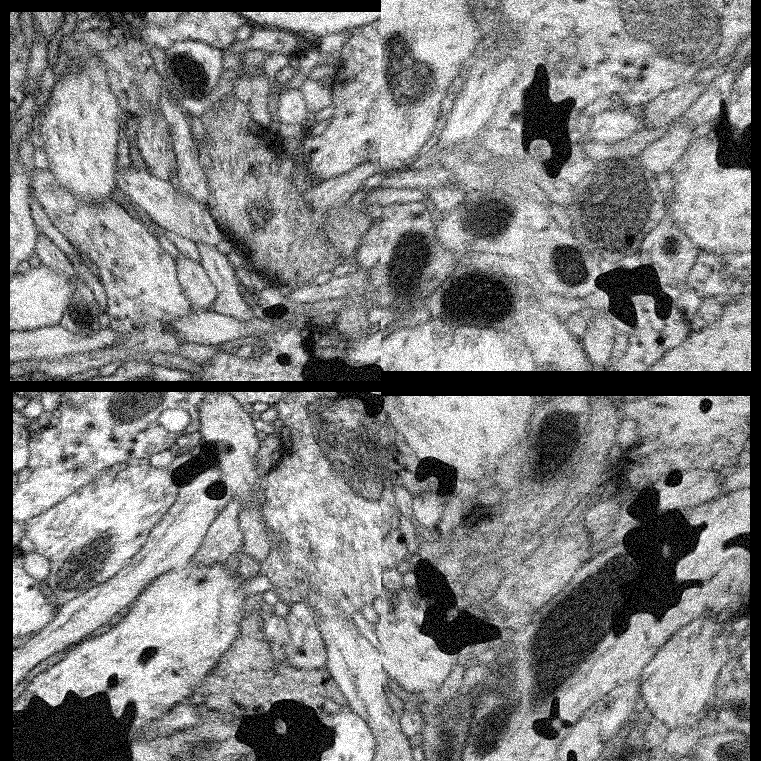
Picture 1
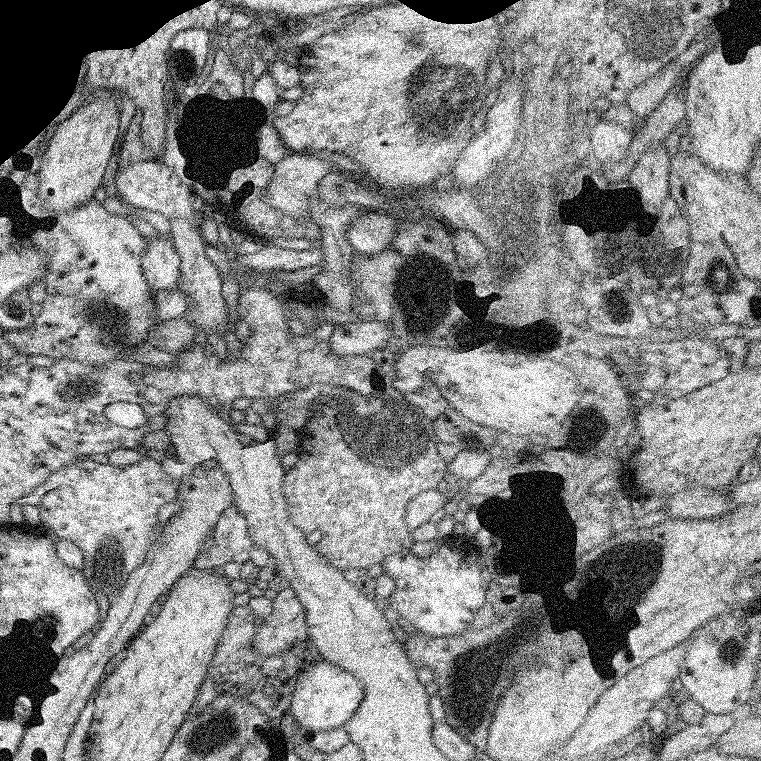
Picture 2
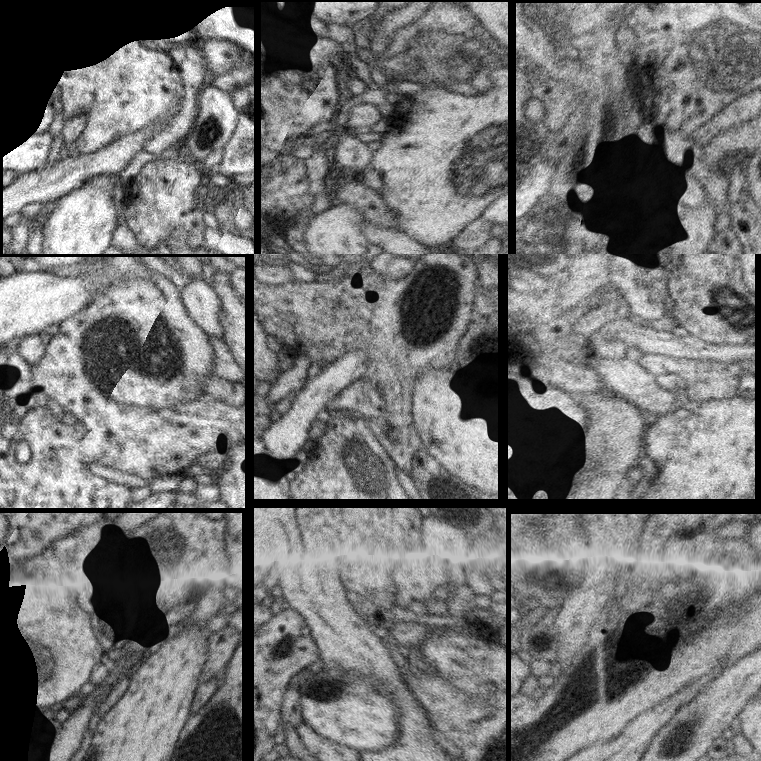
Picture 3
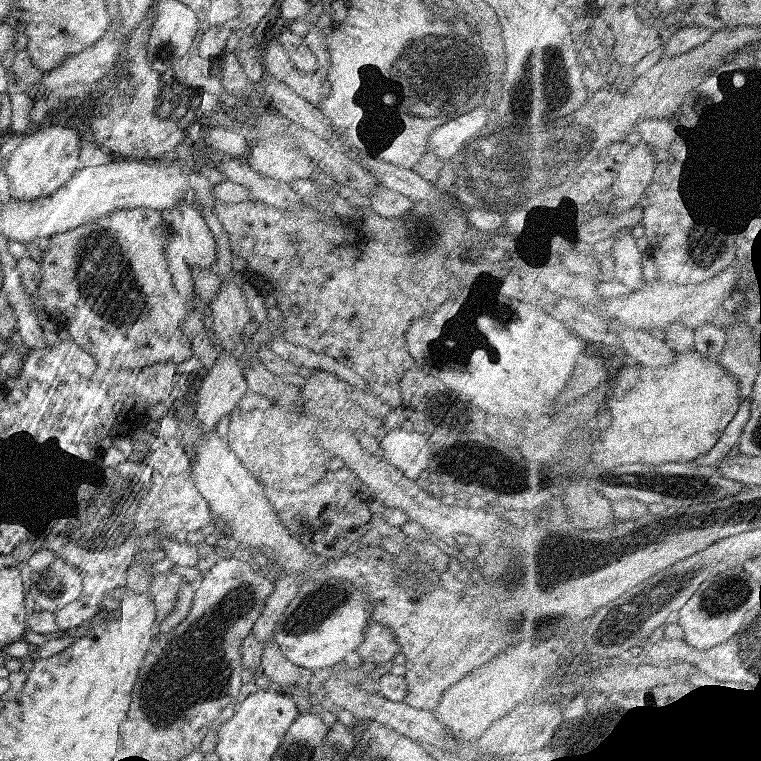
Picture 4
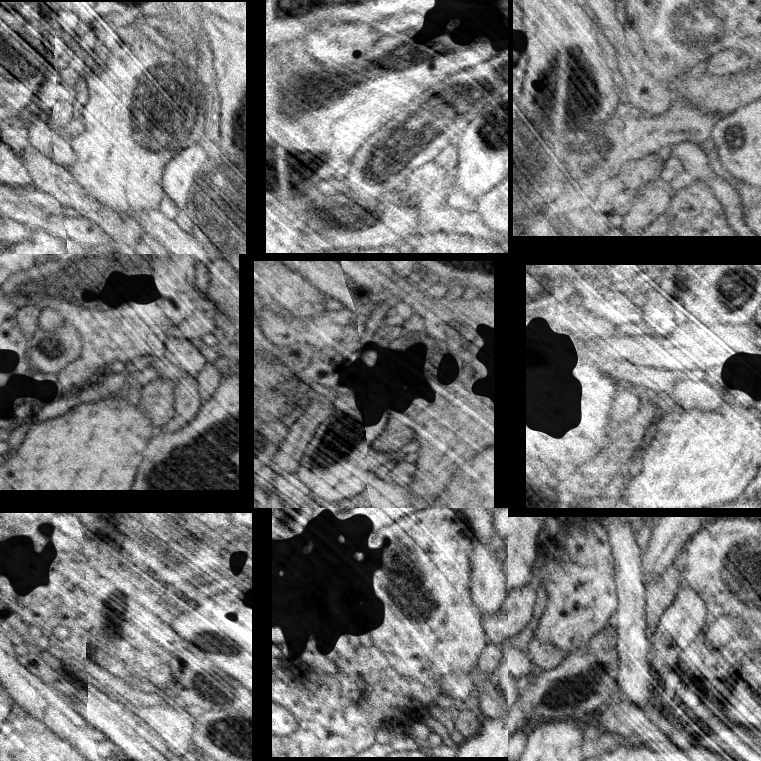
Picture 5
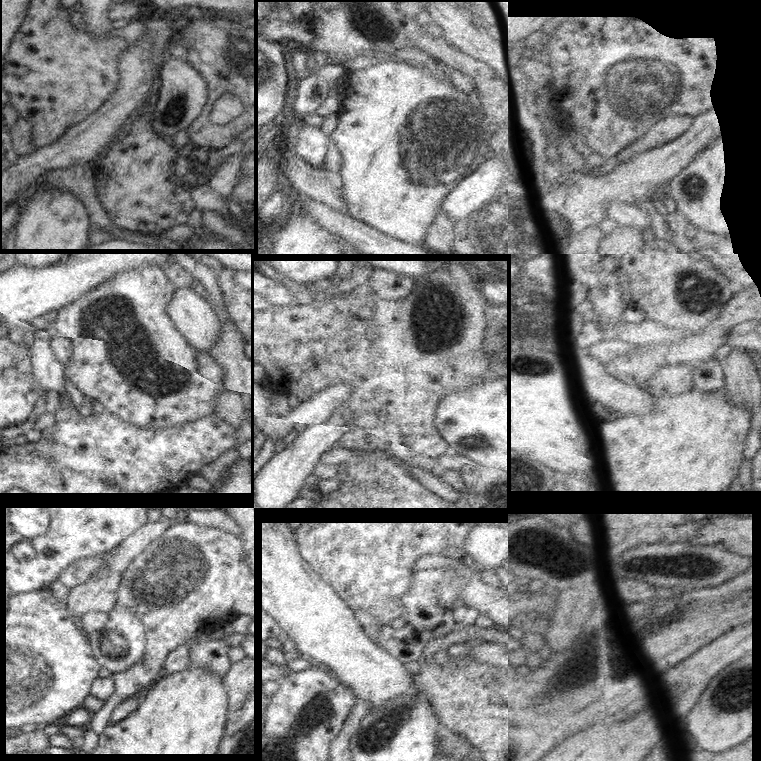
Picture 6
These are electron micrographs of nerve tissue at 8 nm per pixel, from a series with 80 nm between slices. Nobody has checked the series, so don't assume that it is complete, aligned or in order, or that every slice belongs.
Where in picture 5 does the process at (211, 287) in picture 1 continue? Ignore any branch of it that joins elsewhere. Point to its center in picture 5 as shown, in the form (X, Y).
(487, 581)

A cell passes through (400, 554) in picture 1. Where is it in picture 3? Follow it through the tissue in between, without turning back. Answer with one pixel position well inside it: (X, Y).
(415, 572)

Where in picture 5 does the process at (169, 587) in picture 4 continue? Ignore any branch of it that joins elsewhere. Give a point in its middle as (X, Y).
(157, 399)

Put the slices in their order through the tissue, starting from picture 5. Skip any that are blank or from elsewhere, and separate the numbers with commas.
5, 4, 6, 3, 2, 1

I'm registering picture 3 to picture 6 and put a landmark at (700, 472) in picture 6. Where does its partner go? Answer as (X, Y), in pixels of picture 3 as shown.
(744, 476)

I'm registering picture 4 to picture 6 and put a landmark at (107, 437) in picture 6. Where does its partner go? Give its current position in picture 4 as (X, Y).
(68, 366)

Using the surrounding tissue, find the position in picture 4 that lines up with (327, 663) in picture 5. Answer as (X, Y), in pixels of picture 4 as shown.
(29, 375)

